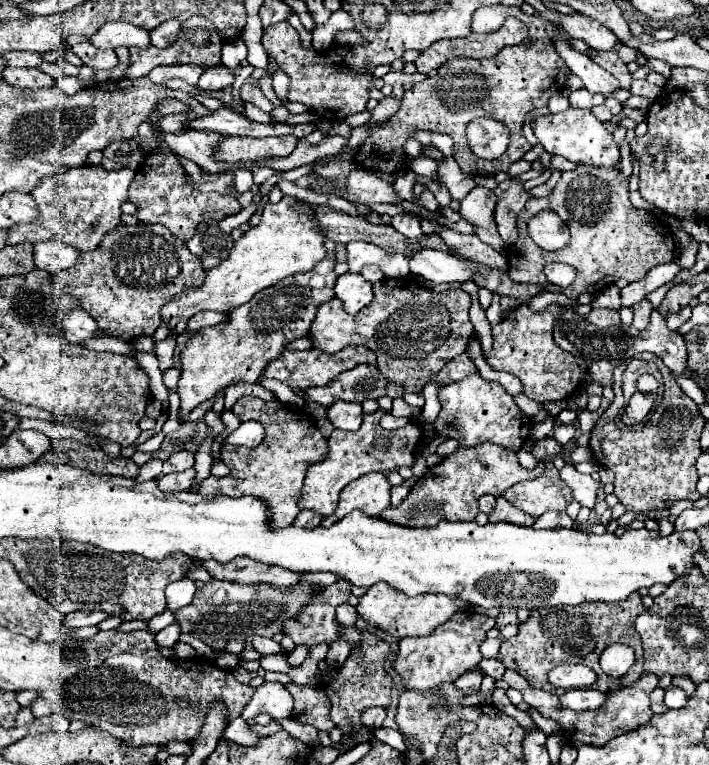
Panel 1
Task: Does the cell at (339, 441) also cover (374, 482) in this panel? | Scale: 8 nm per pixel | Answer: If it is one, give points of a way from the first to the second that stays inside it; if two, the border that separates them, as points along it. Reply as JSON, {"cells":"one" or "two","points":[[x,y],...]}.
{"cells":"two","points":[[323,517],[334,513],[334,510],[338,507],[340,492],[352,480],[370,472],[381,472],[386,475]]}

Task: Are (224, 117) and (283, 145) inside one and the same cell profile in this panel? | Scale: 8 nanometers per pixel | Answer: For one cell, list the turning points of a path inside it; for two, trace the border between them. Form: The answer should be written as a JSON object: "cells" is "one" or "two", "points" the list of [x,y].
{"cells":"two","points":[[222,138],[256,137],[260,139],[267,137],[278,137],[283,135],[294,135],[296,136],[296,138],[299,139]]}

